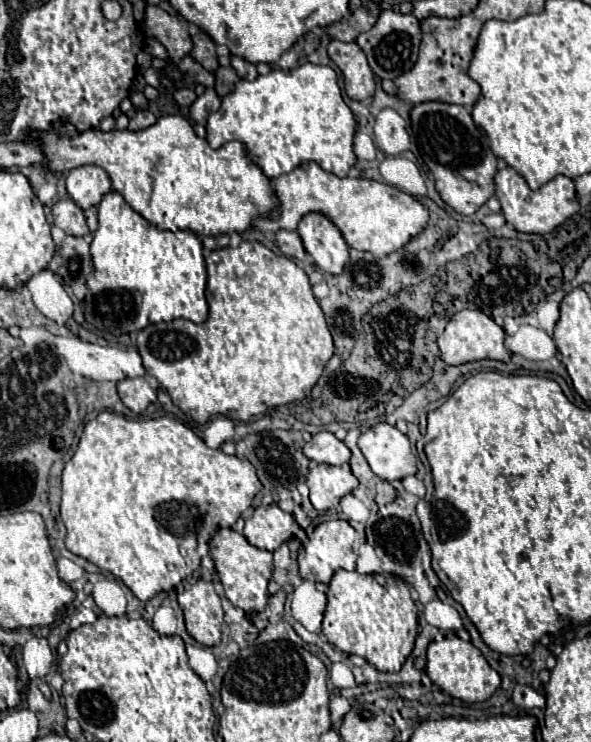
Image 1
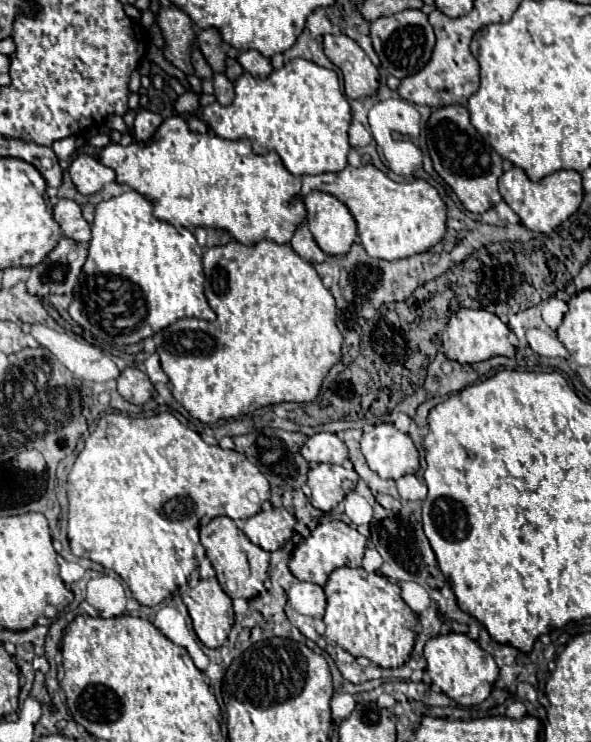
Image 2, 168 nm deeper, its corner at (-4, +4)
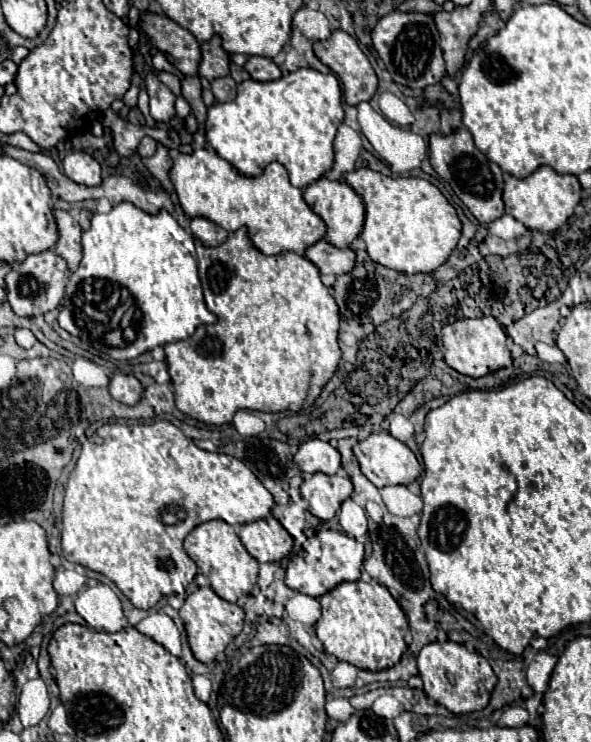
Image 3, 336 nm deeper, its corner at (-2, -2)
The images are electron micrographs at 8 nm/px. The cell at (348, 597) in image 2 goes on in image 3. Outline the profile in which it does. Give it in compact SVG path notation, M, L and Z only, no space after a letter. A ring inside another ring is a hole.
M344 582L320 596L322 618L316 622L316 636L328 656L344 660L362 670L384 670L394 666L406 650L404 636L408 620L386 586L372 582Z

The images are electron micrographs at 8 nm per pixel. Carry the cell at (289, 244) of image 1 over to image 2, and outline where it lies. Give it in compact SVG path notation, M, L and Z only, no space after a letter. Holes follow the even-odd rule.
M302 224L294 232L294 236L290 240L290 246L292 246L292 250L298 256L302 256L308 262L324 262L326 260L326 254L318 248L318 244L314 242L314 238L312 238L312 234L310 234L310 230L308 230L306 224Z

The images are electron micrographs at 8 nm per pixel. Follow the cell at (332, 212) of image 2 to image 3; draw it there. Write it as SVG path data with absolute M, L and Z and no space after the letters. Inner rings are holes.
M328 174L320 176L320 180L314 180L304 188L304 200L306 204L326 222L328 232L326 238L336 248L346 248L352 244L352 240L362 232L364 226L364 202L354 192L352 186L348 186L342 178L328 178Z

